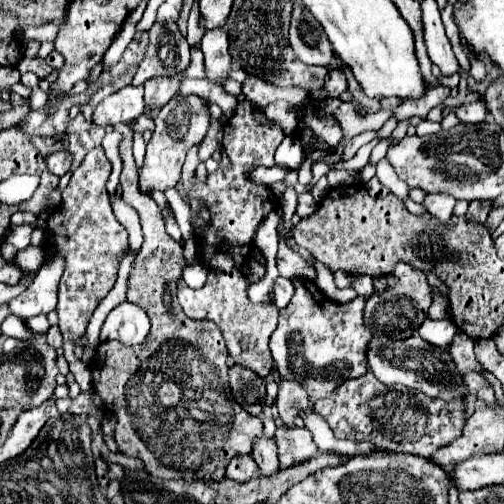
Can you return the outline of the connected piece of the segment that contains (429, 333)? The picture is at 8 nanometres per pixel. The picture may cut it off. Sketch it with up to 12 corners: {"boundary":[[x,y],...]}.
{"boundary":[[448,319],[426,321],[420,337],[434,345],[452,341],[454,323]]}

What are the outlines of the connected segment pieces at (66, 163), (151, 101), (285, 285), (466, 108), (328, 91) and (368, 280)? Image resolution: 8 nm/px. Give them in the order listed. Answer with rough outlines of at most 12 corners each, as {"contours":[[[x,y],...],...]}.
{"contours":[[[56,151],[46,157],[48,169],[62,177],[70,171],[72,153]],[[178,77],[146,81],[148,107],[164,107],[178,91]],[[278,277],[274,281],[276,307],[282,309],[294,295],[294,283]],[[482,101],[454,109],[460,121],[482,123],[488,109]],[[332,71],[322,91],[338,99],[346,91],[342,71]],[[367,275],[353,278],[352,287],[358,295],[370,297],[373,279]]]}

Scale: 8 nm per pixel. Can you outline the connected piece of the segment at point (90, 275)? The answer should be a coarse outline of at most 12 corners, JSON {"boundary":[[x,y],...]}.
{"boundary":[[92,149],[62,191],[46,241],[66,257],[56,305],[64,341],[86,335],[128,245]]}

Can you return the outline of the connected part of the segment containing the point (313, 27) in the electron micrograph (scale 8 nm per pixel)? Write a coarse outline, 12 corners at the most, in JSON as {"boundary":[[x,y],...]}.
{"boundary":[[304,5],[290,15],[290,47],[308,65],[328,65],[334,51]]}

